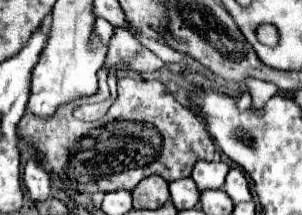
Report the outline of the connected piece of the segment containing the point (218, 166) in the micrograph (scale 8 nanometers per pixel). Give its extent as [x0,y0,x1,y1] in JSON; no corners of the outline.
[193,162,229,186]

